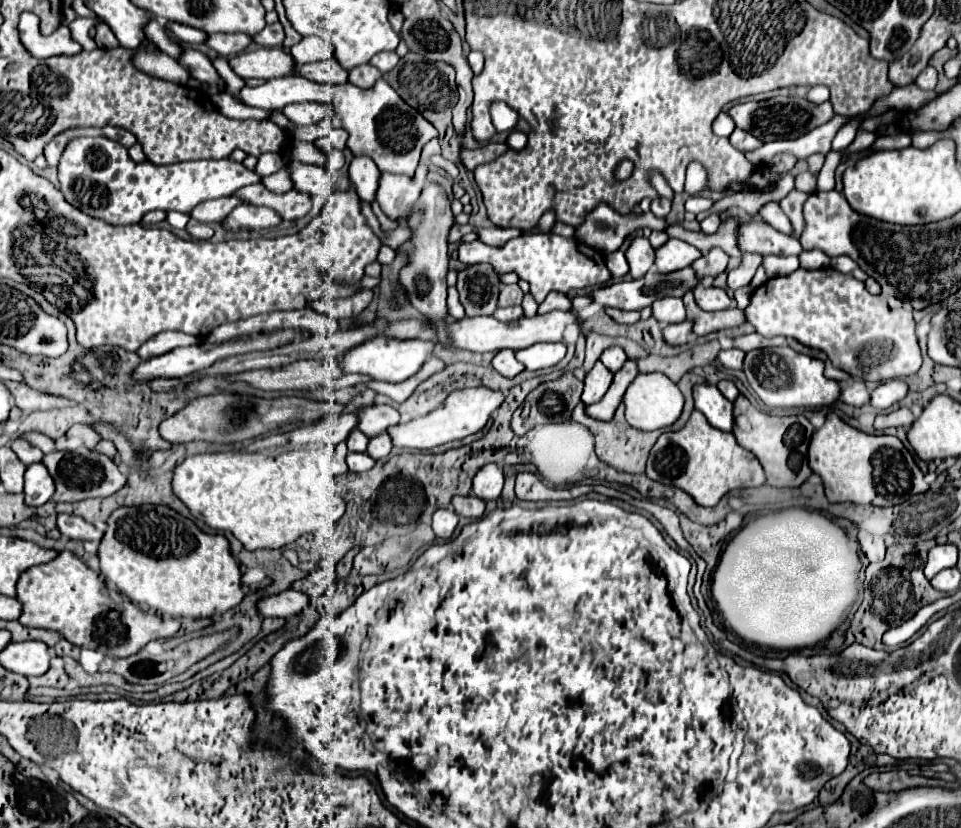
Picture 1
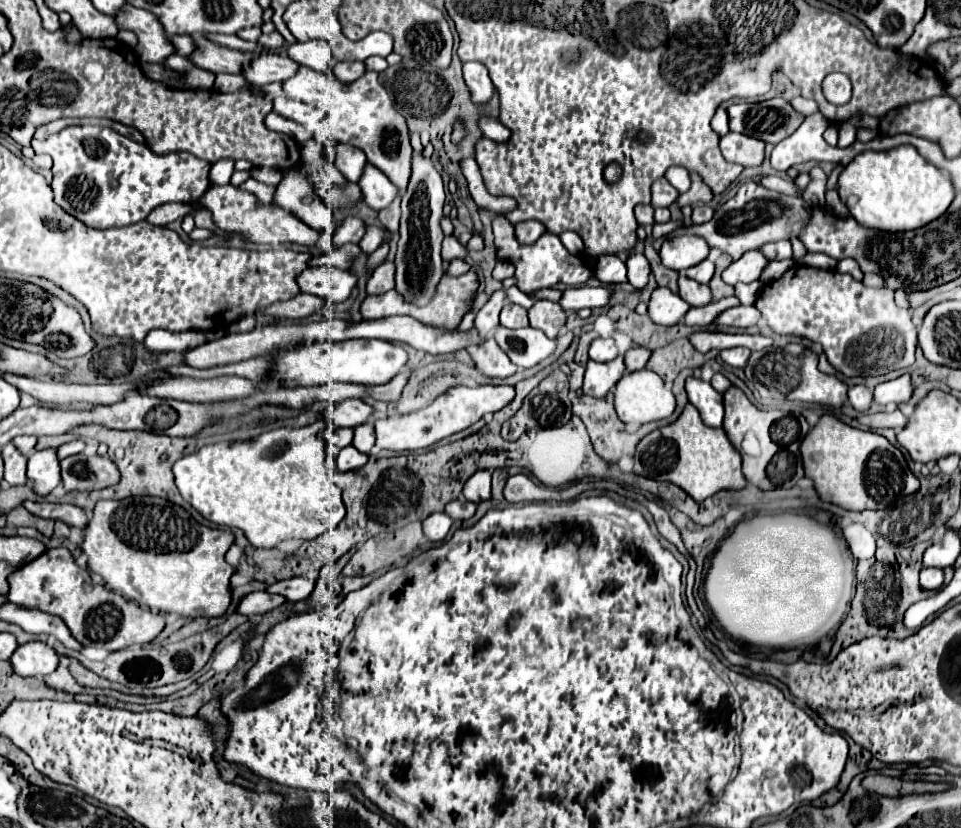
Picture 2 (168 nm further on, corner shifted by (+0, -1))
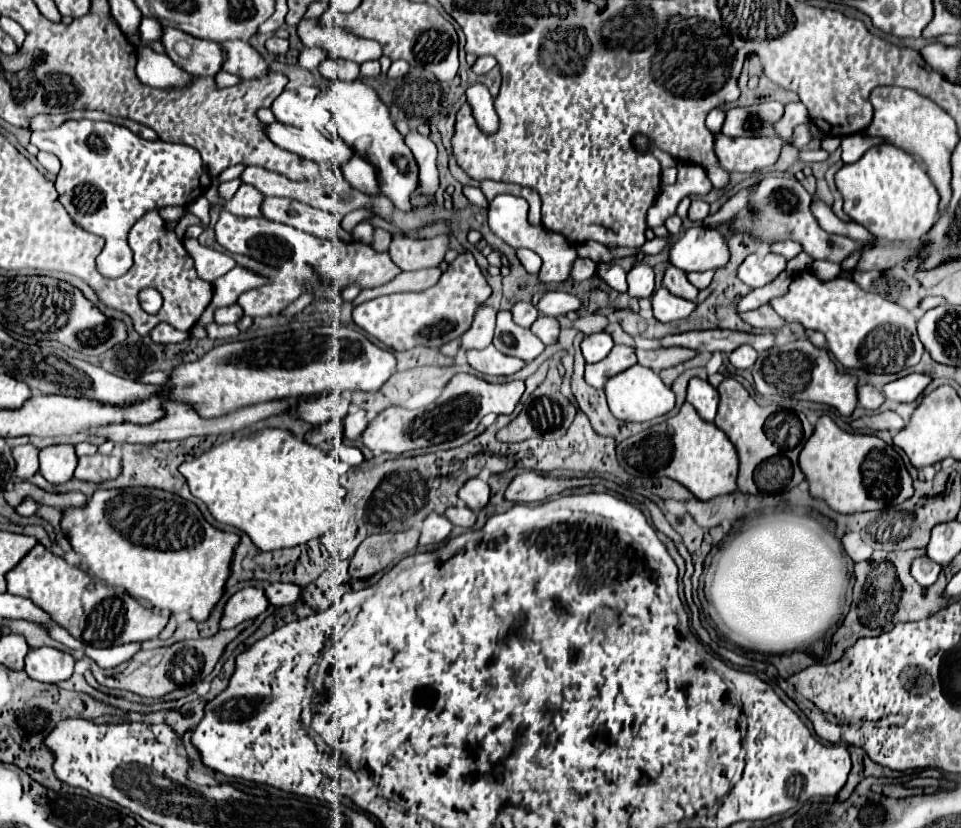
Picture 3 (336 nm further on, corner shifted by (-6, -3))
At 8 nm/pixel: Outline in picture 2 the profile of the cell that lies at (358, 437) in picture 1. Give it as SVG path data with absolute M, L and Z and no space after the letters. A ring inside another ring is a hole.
M339 427L327 429L327 431L323 433L323 437L325 437L331 445L335 445L337 449L343 449L343 447L353 445L353 429L339 429Z

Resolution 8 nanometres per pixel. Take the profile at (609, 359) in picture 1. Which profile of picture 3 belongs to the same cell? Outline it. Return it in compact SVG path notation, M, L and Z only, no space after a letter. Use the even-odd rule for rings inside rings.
M605 331L591 333L581 343L581 353L587 363L597 363L597 361L605 359L611 349L613 349L613 339Z

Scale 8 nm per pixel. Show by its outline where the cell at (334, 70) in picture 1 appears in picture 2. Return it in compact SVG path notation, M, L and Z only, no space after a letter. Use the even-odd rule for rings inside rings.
M265 53L259 59L255 59L245 71L245 79L249 83L253 83L255 87L261 87L265 83L273 83L273 81L285 81L291 75L295 75L299 69L299 63L289 59L287 55L273 55L273 53Z

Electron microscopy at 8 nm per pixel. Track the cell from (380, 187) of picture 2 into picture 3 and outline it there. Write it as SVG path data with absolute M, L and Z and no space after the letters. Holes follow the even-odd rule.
M355 155L351 157L351 161L347 161L347 165L335 165L343 177L347 177L349 185L355 185L355 189L367 193L367 195L377 195L379 193L379 181L377 181L377 173L373 169L371 163L367 163L363 157Z

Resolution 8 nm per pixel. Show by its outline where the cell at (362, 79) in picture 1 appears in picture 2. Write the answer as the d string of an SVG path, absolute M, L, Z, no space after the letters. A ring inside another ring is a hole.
M343 61L343 63L333 63L333 73L339 81L343 83L351 83L353 79L359 79L367 69L365 69L365 63L361 61L355 61L355 63L349 63L349 61Z

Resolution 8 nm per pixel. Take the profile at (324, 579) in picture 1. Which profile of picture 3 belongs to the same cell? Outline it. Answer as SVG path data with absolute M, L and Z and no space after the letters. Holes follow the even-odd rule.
M271 583L267 589L265 589L265 595L269 599L271 605L289 605L289 603L295 603L301 595L301 587L297 585L291 585L291 583Z

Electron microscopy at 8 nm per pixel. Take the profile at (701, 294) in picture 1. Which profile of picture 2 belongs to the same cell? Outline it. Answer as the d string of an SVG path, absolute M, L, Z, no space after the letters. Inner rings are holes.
M683 273L679 277L679 295L691 305L691 307L705 307L709 301L713 301L709 285L701 285L693 279L687 279Z

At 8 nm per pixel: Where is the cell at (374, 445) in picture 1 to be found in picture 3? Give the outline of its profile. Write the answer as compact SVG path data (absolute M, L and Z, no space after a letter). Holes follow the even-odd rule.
M351 409L351 413L347 413L347 417L343 417L341 423L343 423L343 437L349 441L357 441L369 421L363 409Z

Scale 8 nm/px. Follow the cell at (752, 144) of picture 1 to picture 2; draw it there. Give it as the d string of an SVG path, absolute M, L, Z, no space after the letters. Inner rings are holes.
M727 133L721 137L721 153L731 163L741 163L745 167L757 167L765 155L765 143L741 133Z

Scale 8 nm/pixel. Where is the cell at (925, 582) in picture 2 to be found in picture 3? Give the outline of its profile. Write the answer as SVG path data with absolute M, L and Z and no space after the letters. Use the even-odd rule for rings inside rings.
M927 555L917 557L911 563L911 575L923 587L933 585L937 581L937 577L939 577L939 571L941 571L941 565L935 563L935 561L931 561Z

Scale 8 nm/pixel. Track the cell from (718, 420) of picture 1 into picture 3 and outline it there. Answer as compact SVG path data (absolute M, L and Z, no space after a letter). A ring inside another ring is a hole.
M693 377L687 387L687 401L697 409L699 417L703 417L705 421L715 419L717 405L719 405L719 393L707 381Z

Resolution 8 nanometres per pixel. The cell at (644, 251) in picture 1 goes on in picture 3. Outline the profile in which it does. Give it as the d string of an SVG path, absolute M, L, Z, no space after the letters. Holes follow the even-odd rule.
M637 263L629 273L627 273L627 283L629 283L629 295L643 299L651 297L655 291L655 275L653 269L645 263Z

